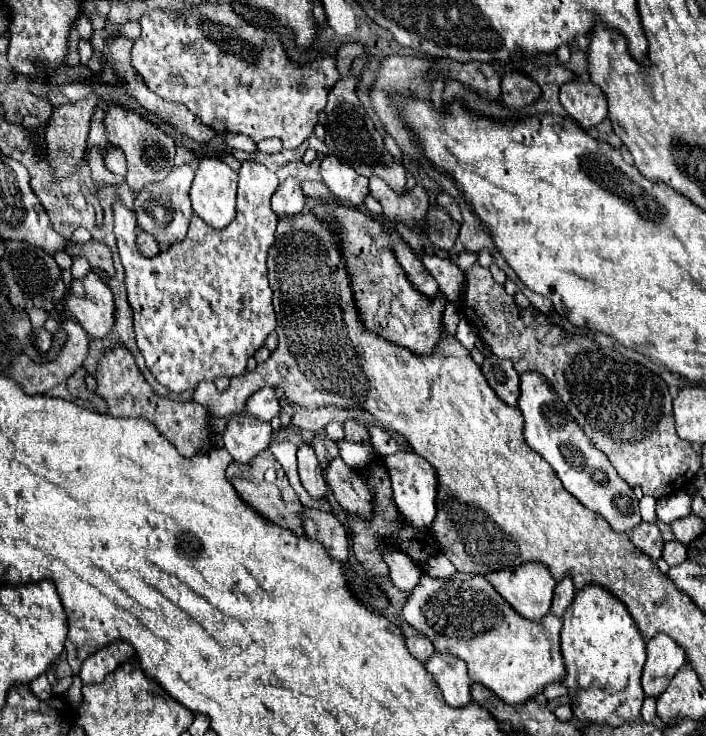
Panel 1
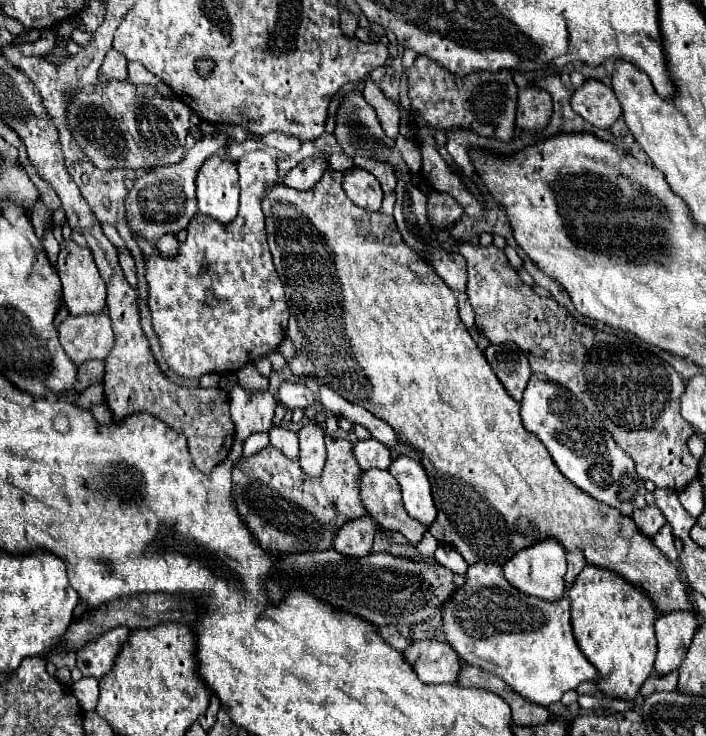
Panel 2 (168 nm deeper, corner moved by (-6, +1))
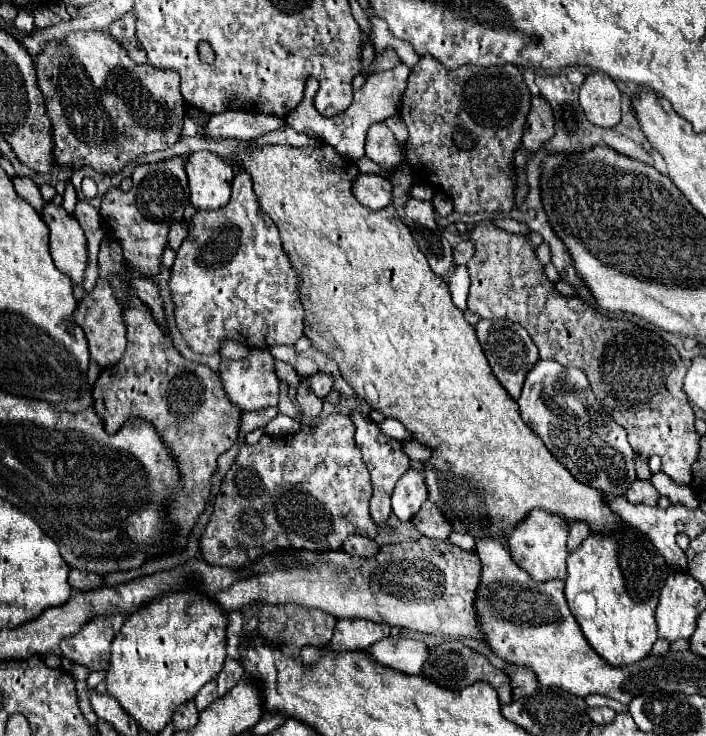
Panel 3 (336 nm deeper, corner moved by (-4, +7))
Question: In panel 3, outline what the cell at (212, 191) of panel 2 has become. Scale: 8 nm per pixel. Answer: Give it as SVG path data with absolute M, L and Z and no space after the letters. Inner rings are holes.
M191 152L185 162L191 204L199 210L219 210L229 202L235 170L211 152Z

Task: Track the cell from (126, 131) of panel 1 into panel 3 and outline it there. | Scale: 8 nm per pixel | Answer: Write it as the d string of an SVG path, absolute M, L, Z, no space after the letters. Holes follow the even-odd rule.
M71 32L63 40L47 42L35 60L35 68L37 86L51 120L53 158L63 168L89 166L99 174L117 174L133 158L171 148L181 138L185 102L179 92L177 72L133 62L111 32Z

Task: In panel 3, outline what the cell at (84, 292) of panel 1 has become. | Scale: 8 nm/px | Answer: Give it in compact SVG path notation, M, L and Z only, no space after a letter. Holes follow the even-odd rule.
M45 202L41 216L51 230L51 256L55 266L69 274L73 284L83 282L83 274L87 268L87 240L83 228L75 220L75 216L67 214L63 206L53 202Z

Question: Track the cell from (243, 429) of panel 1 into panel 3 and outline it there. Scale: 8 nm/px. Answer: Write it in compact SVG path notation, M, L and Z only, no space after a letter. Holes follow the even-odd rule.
M251 348L249 356L243 360L223 360L221 362L221 380L227 390L229 400L243 412L277 406L279 402L279 378L273 368L273 356L269 348Z

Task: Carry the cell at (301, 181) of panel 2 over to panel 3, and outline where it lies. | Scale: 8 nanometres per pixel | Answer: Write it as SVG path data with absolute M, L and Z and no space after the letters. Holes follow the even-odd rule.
M399 62L395 68L391 68L387 72L371 74L365 80L365 84L355 92L353 104L343 114L337 114L333 118L325 118L313 108L313 98L318 90L319 82L315 78L309 78L305 86L305 98L301 100L301 104L297 104L297 108L293 112L289 112L287 124L291 128L299 128L303 134L321 138L323 144L333 146L339 154L359 160L365 156L365 134L367 134L369 126L375 122L383 122L385 118L395 116L399 112L401 96L407 86L407 76L409 76L409 68L403 62Z

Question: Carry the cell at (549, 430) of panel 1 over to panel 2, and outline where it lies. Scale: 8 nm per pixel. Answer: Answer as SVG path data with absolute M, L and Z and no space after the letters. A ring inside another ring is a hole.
M533 374L521 400L521 416L523 414L523 426L545 444L561 474L577 488L619 510L623 516L631 516L635 510L645 506L645 486L635 472L633 460L615 444L613 436L591 418L585 406L565 386Z

